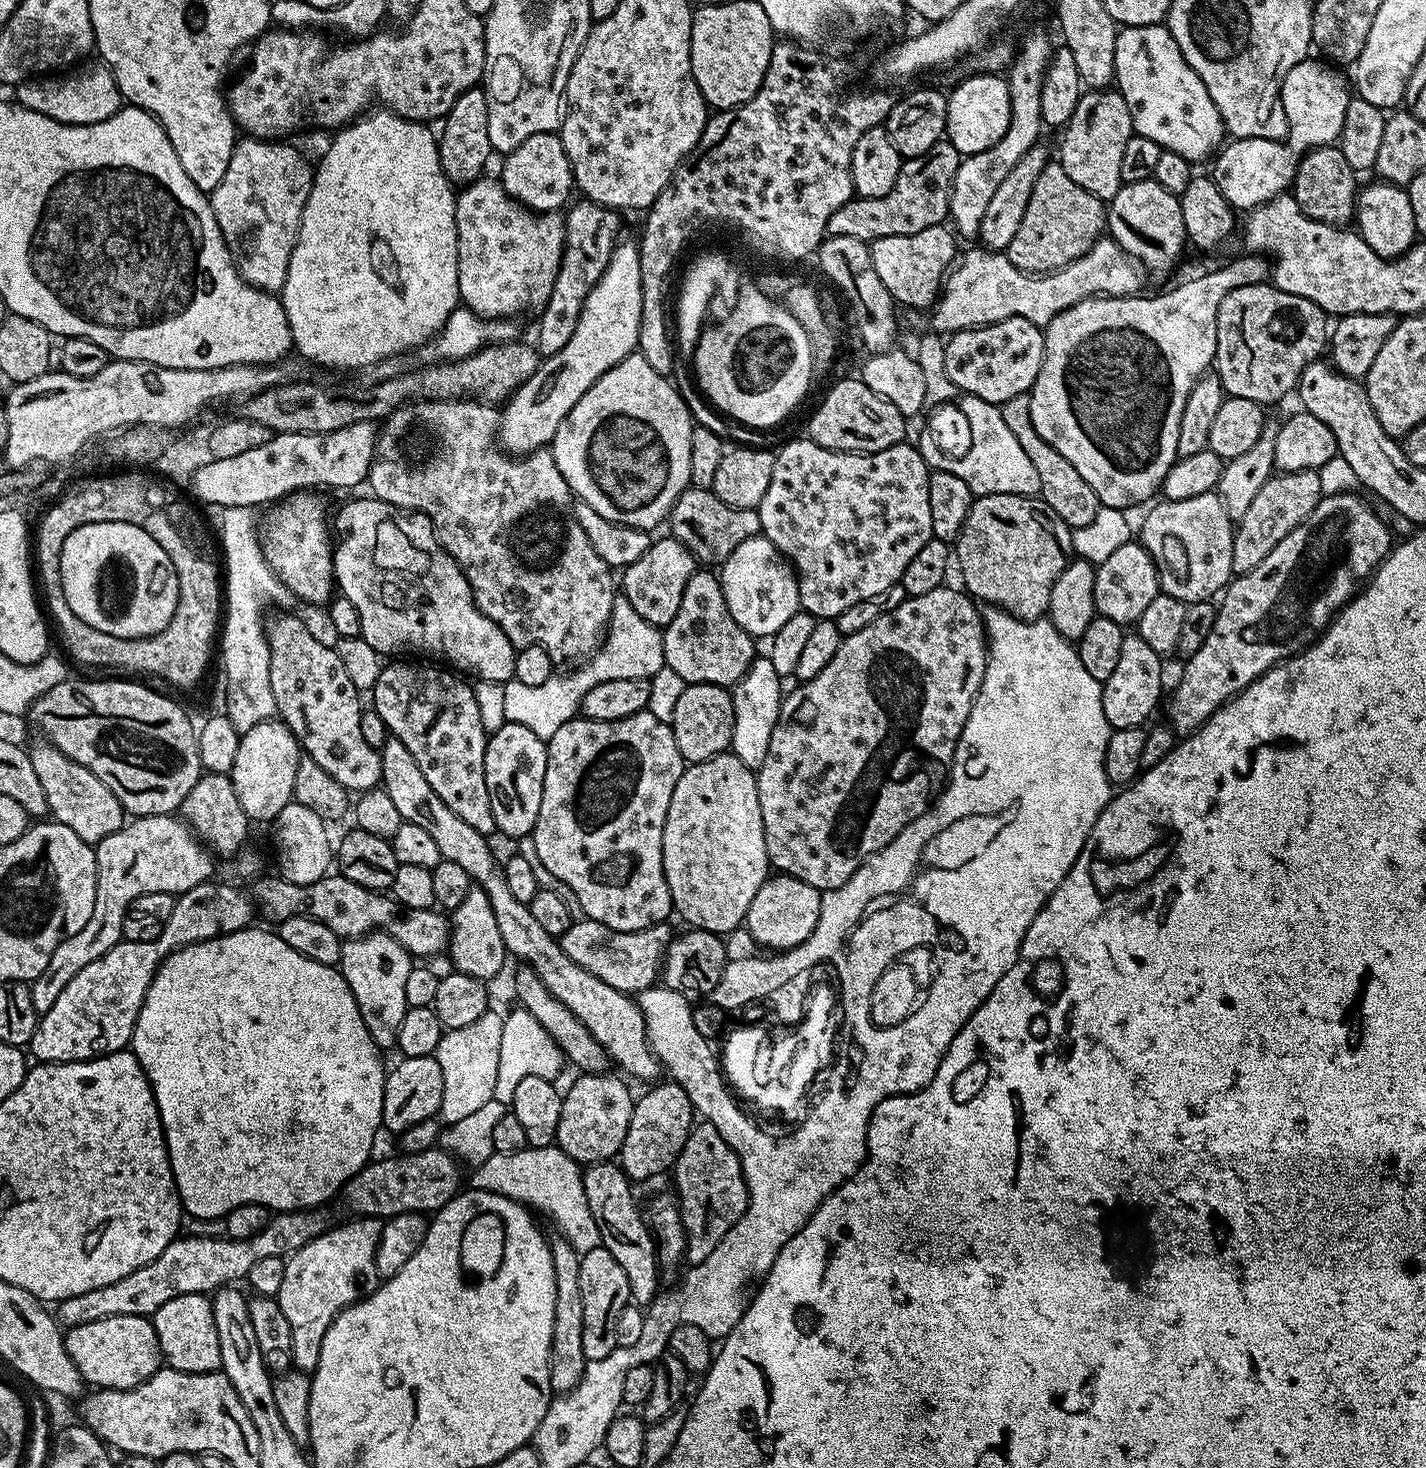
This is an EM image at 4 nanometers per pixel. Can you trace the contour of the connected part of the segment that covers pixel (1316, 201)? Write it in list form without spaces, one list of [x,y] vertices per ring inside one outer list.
[[[1338,146],[1315,148],[1305,153],[1297,166],[1294,195],[1298,206],[1312,220],[1344,226],[1353,219],[1356,211],[1358,203],[1356,180],[1357,173],[1352,171],[1350,162],[1342,158],[1342,150]]]

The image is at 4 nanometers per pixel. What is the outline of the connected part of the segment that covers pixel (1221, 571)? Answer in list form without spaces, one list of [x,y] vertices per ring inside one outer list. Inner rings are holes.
[[[1219,491],[1185,500],[1161,499],[1159,503],[1151,505],[1144,525],[1138,528],[1138,540],[1160,569],[1163,595],[1178,598],[1187,605],[1212,600],[1216,591],[1227,589],[1234,576],[1234,521],[1228,516]]]

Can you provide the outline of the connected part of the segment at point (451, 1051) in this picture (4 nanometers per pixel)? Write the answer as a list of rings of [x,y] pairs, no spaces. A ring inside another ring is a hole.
[[[490,1010],[482,1014],[482,1018],[477,1018],[475,1022],[470,1022],[470,1026],[462,1026],[462,1030],[447,1030],[444,1037],[438,1042],[435,1050],[438,1066],[442,1066],[442,1106],[438,1113],[439,1119],[445,1125],[459,1122],[461,1118],[479,1110],[481,1106],[486,1106],[486,1102],[493,1100],[494,1082],[498,1079],[498,1050],[502,1046],[502,1022],[504,1016]]]

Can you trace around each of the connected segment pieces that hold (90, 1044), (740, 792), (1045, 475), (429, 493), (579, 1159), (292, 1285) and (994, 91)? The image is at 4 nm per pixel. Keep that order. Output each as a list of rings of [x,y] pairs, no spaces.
[[[209,882],[194,886],[194,890],[186,890],[176,896],[174,914],[170,914],[170,922],[166,922],[166,930],[158,934],[150,942],[130,942],[121,939],[102,958],[94,958],[90,966],[82,966],[70,982],[66,982],[66,990],[58,994],[58,999],[50,1010],[46,1010],[36,1021],[36,1029],[32,1035],[30,1051],[37,1061],[45,1064],[65,1064],[79,1060],[92,1060],[95,1056],[106,1056],[110,1052],[125,1051],[131,1045],[132,1031],[140,1013],[142,1002],[146,998],[146,990],[158,970],[158,966],[172,952],[184,948],[187,944],[197,944],[199,940],[209,940],[215,936],[225,936],[228,932],[237,932],[253,923],[254,901],[247,891],[239,892],[232,884],[216,884]]]
[[[721,754],[697,764],[688,764],[684,769],[682,778],[678,778],[678,786],[674,786],[674,794],[670,798],[670,810],[666,814],[666,826],[662,834],[662,858],[664,859],[666,882],[672,895],[673,909],[678,913],[678,916],[680,912],[681,918],[688,923],[685,925],[717,934],[732,932],[736,927],[741,927],[750,910],[750,902],[754,902],[754,894],[758,894],[758,886],[762,886],[762,882],[767,880],[770,875],[770,865],[766,854],[766,834],[762,830],[762,806],[758,806],[758,786],[756,785],[755,771],[731,754]]]
[[[1030,395],[1010,398],[1006,403],[999,405],[999,410],[1002,414],[1002,422],[1010,426],[1014,438],[1018,438],[1022,450],[1026,450],[1026,455],[1030,458],[1034,470],[1038,470],[1039,495],[1052,507],[1054,514],[1058,514],[1058,518],[1062,518],[1062,522],[1068,524],[1069,528],[1090,526],[1102,507],[1100,499],[1094,494],[1086,478],[1082,478],[1082,474],[1078,474],[1078,470],[1074,470],[1074,466],[1070,466],[1070,462],[1066,462],[1066,458],[1062,458],[1062,454],[1054,450],[1054,446],[1047,444],[1038,434],[1038,430],[1034,430],[1030,422]]]
[[[471,398],[462,400],[414,400],[395,408],[383,417],[376,437],[376,451],[372,458],[372,465],[368,471],[367,487],[372,487],[371,495],[378,500],[385,500],[393,504],[395,508],[403,508],[409,512],[420,512],[430,518],[432,528],[440,540],[440,547],[452,555],[454,562],[464,571],[464,577],[468,579],[468,585],[472,588],[472,596],[476,604],[510,638],[513,648],[519,650],[537,644],[550,654],[553,665],[571,665],[573,662],[587,661],[596,649],[600,647],[605,632],[608,631],[608,620],[612,616],[612,607],[618,599],[618,588],[612,585],[613,569],[598,558],[594,548],[590,546],[590,540],[586,538],[586,532],[582,526],[578,526],[578,518],[574,518],[572,505],[574,497],[566,478],[558,470],[551,451],[547,447],[537,448],[527,454],[505,454],[499,447],[494,446],[498,436],[498,412],[491,404],[486,404]]]
[[[580,1074],[562,1096],[562,1114],[556,1131],[557,1149],[565,1152],[569,1161],[581,1166],[602,1164],[619,1157],[620,1147],[630,1126],[634,1095],[613,1074]]]
[[[361,1216],[348,1218],[345,1224],[329,1227],[320,1235],[306,1242],[287,1257],[282,1274],[282,1290],[278,1290],[276,1301],[282,1306],[282,1314],[286,1314],[286,1322],[290,1322],[290,1335],[294,1346],[292,1347],[292,1362],[295,1371],[311,1374],[318,1366],[318,1354],[322,1346],[322,1338],[326,1338],[326,1330],[338,1318],[342,1310],[351,1304],[375,1292],[382,1278],[376,1269],[376,1251],[380,1241],[381,1221],[375,1216]]]
[[[1000,74],[983,75],[968,76],[953,92],[947,93],[948,109],[946,110],[944,131],[947,140],[960,151],[961,157],[973,156],[990,146],[994,146],[994,142],[998,142],[1002,138],[1002,134],[1006,134],[1006,130],[1011,124],[1012,106],[1007,79]]]

